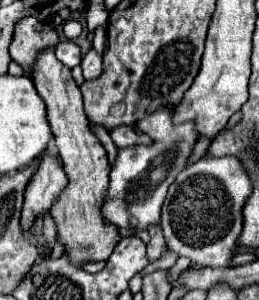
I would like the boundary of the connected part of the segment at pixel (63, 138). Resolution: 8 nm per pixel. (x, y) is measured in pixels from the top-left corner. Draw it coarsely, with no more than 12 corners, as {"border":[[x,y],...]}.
{"border":[[54,49],[32,81],[68,175],[52,205],[76,267],[108,259],[106,149],[90,131],[82,93]]}

